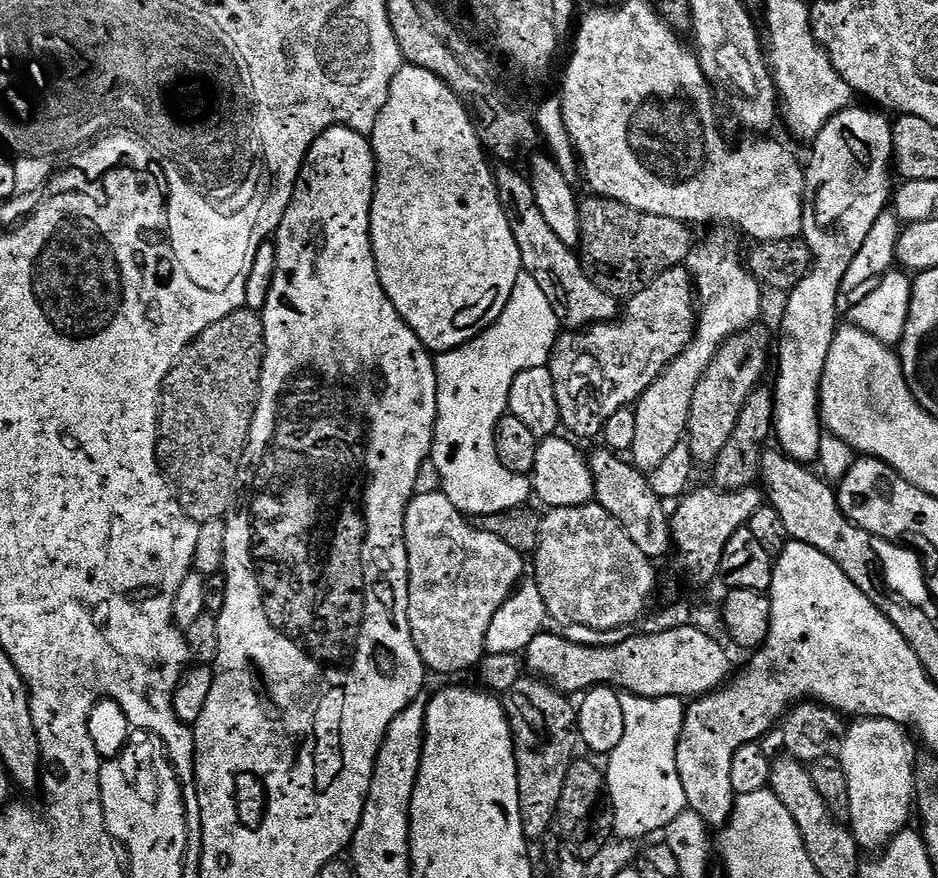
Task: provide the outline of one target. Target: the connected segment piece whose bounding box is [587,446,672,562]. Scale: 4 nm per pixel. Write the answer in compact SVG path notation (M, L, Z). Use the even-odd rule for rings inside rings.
M600 446L593 456L587 457L588 469L592 471L594 482L595 503L600 504L630 534L630 539L642 554L646 554L652 561L659 561L659 556L669 555L672 548L672 530L670 517L664 509L664 501L658 494L654 494L649 477L633 466L627 459L621 458L614 451Z

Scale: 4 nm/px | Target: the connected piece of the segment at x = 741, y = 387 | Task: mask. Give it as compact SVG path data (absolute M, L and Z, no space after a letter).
M753 326L731 336L718 354L714 354L706 374L702 374L694 390L686 443L697 465L711 466L718 454L722 454L730 434L734 434L734 426L738 426L738 414L742 414L746 398L750 398L752 391L761 383L760 375L768 364L768 332L760 327Z

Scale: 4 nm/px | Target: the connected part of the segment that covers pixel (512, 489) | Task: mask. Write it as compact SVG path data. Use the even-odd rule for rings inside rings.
M522 274L518 282L514 282L514 290L510 294L510 302L506 302L506 310L502 310L499 318L481 336L475 336L470 342L449 352L441 352L435 357L438 410L430 458L434 466L438 466L440 491L446 494L446 498L450 498L450 502L454 502L454 506L465 517L479 518L511 508L523 508L533 499L531 479L506 470L506 466L498 462L498 454L494 450L494 430L498 421L508 412L510 386L514 386L514 378L518 378L522 370L543 368L547 365L561 328L561 322L554 310L550 310L550 300L546 298L546 294L542 294L538 282Z

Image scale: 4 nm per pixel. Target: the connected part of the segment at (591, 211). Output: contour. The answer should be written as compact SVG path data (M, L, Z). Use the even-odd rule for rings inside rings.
M592 194L589 195L589 197L589 200L586 200L586 198L580 200L580 246L578 255L580 258L580 265L584 268L584 273L588 275L590 282L594 282L594 286L598 286L598 290L610 294L615 300L627 302L642 290L646 290L646 286L650 286L650 282L654 282L659 276L666 274L666 270L681 267L681 265L685 263L687 256L690 255L693 248L694 239L692 239L693 229L685 224L684 221L675 220L674 218L662 218L661 216L655 216L654 214L639 212L617 200L608 200L605 196Z

